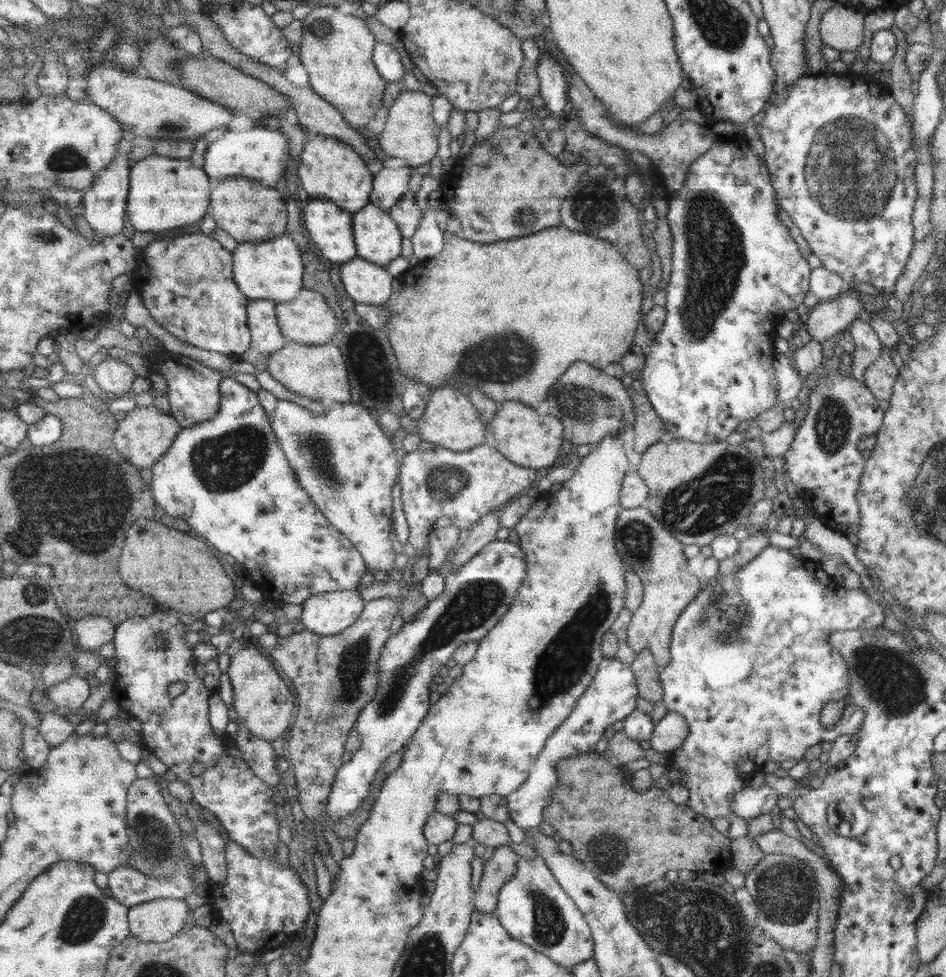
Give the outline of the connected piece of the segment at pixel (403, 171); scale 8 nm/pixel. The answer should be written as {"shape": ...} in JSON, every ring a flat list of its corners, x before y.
{"shape":[[406,166,398,170,385,168,376,175,372,204,390,212,408,193,411,192,414,167]]}

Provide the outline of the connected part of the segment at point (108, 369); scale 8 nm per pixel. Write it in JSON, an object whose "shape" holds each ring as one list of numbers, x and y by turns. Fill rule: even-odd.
{"shape":[[110,356,97,366,94,374,97,384,110,398,113,398,113,393,114,398,119,398,122,394,132,391,132,386,138,378,134,365,130,366,128,362]]}

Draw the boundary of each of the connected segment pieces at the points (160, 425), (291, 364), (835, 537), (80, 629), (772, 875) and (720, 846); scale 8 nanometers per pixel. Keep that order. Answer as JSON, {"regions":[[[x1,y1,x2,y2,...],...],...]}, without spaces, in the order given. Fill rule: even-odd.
{"regions":[[[137,405,135,409,128,412,128,416,121,421,118,428,116,446,122,454,126,455,132,463,142,468,154,468,158,460,168,453,178,435,185,428,178,418,174,417,173,413,166,413,160,407,154,406,145,407]],[[288,340,284,349,272,355,272,360,267,368,274,379,295,394,324,403,332,400,352,401,352,384,348,376,350,372,348,372,342,350,334,342,325,345,309,345,300,341]],[[816,518,804,521,806,526,801,535,802,540,814,541,822,551,820,558,828,554,840,554,850,570,871,577,868,570,864,568,864,564,856,558,856,543,852,537,845,536,841,531,828,528]],[[87,616,72,624,77,632,77,647,98,652,104,644,110,644,117,638,117,625,114,620,101,616]],[[765,854,745,876,745,888,755,898,758,916,756,926,772,936,784,949,808,953,817,943,818,890,809,867,786,854]],[[596,750,560,761,560,782,554,789,554,799,545,814,546,822,557,830,561,839,571,843,574,854,598,878,620,895,624,895,666,878,670,871,688,870,700,876,705,871,722,874,733,868,730,838,712,828,704,815,698,816,690,805,674,801,669,792,671,783,663,780,660,786,650,791,637,791,633,787,633,773,624,769,621,764,615,766,610,759,611,754]]]}

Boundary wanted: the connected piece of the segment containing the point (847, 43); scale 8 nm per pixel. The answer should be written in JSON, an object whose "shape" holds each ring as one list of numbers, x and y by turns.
{"shape":[[836,4,822,15,819,31,824,44,834,50,856,51,864,38,864,17,849,5]]}

